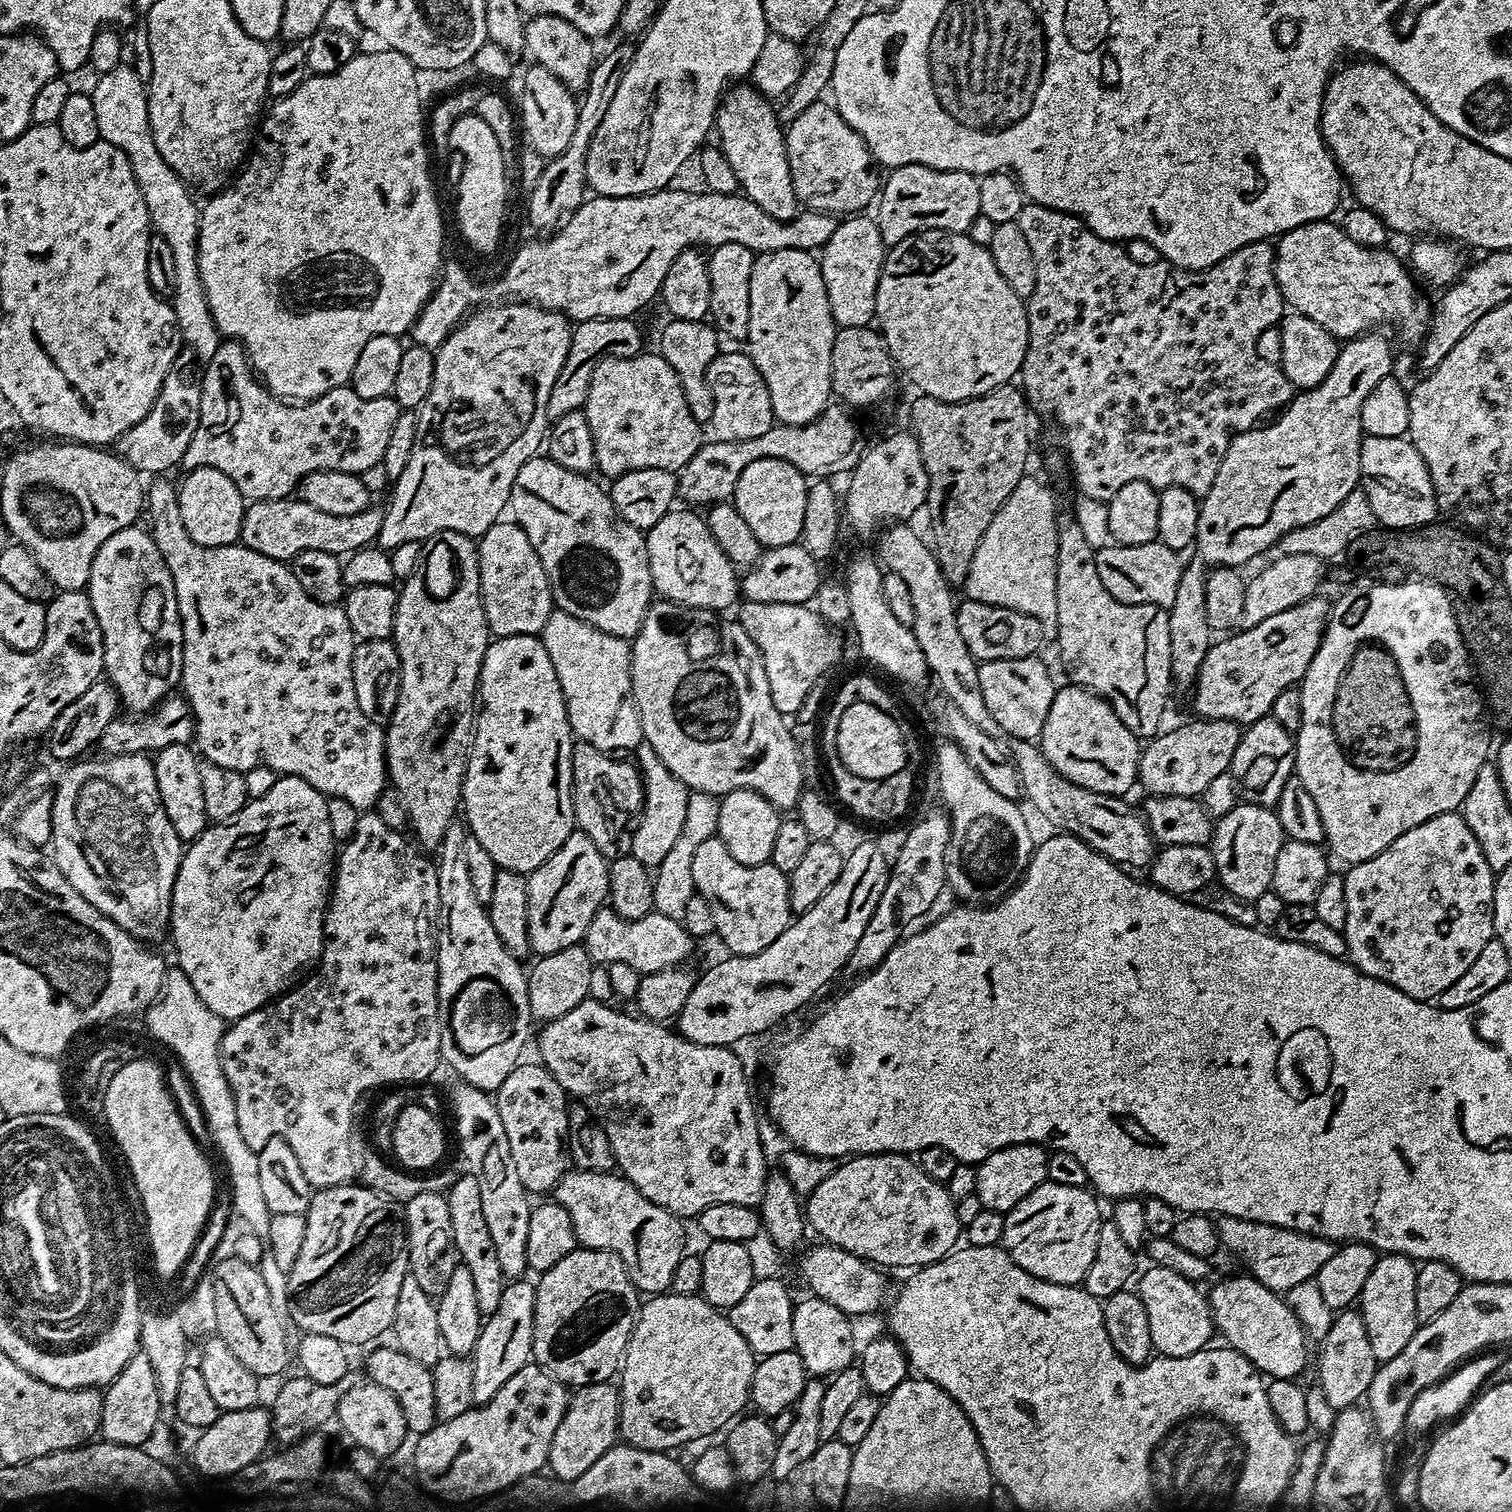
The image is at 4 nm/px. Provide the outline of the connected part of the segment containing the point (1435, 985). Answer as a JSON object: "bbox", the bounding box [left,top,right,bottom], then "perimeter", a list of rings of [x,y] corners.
{"bbox":[1343,811,1496,1002],"perimeter":[[[1459,811],[1438,814],[1422,826],[1414,826],[1414,830],[1406,830],[1382,854],[1370,858],[1366,862],[1358,862],[1351,865],[1343,873],[1344,885],[1346,886],[1346,926],[1344,927],[1344,941],[1348,947],[1347,959],[1353,968],[1364,972],[1370,978],[1386,982],[1390,986],[1397,988],[1402,994],[1406,994],[1414,1000],[1425,1002],[1435,1001],[1446,990],[1446,986],[1454,986],[1458,978],[1474,963],[1474,958],[1478,958],[1485,947],[1486,942],[1494,939],[1494,886],[1496,885],[1496,876],[1486,866],[1486,858],[1482,855],[1482,846],[1478,846],[1478,838],[1470,834],[1470,826],[1466,826],[1463,815]]]}

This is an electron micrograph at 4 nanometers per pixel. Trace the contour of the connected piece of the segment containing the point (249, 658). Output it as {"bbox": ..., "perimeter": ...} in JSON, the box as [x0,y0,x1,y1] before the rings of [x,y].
{"bbox":[146,478,386,809],"perimeter":[[[168,478],[153,480],[156,481],[152,485],[149,483],[146,488],[146,516],[152,519],[152,525],[150,525],[152,540],[164,556],[176,591],[180,625],[184,635],[179,687],[182,689],[184,699],[192,707],[192,720],[196,724],[195,751],[207,763],[226,766],[226,770],[238,770],[246,773],[252,768],[264,764],[267,768],[273,768],[280,776],[297,776],[310,782],[310,786],[314,786],[314,790],[318,790],[325,798],[346,798],[346,802],[350,802],[350,806],[355,808],[375,809],[377,807],[376,799],[384,792],[384,784],[386,788],[385,729],[381,725],[375,724],[370,718],[366,718],[366,714],[362,714],[362,710],[358,710],[358,698],[354,695],[354,678],[352,677],[354,637],[343,607],[339,603],[323,604],[322,601],[315,600],[313,596],[308,596],[301,588],[295,574],[292,573],[291,567],[283,560],[266,558],[266,554],[258,554],[254,550],[245,548],[239,542],[228,544],[225,548],[207,548],[194,542],[194,538],[190,538],[190,534],[186,534],[186,526],[182,526],[182,514],[178,506],[180,493],[177,485],[171,484]]]}

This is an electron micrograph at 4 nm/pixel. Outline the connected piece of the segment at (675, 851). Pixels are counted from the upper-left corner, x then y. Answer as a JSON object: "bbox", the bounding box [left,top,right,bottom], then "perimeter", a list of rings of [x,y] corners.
{"bbox":[653,792,719,921],"perimeter":[[[692,792],[688,798],[686,818],[681,835],[666,858],[657,868],[653,884],[655,886],[653,909],[667,917],[681,921],[686,904],[696,894],[693,886],[693,858],[702,842],[715,835],[718,824],[719,799],[708,792]]]}

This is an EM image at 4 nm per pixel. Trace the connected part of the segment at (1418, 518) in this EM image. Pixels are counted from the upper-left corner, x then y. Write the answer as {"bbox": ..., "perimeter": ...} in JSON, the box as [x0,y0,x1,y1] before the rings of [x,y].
{"bbox":[1360,436,1437,528],"perimeter":[[[1364,436],[1360,442],[1362,491],[1374,506],[1377,521],[1385,528],[1423,528],[1437,519],[1436,495],[1426,462],[1411,440]]]}

